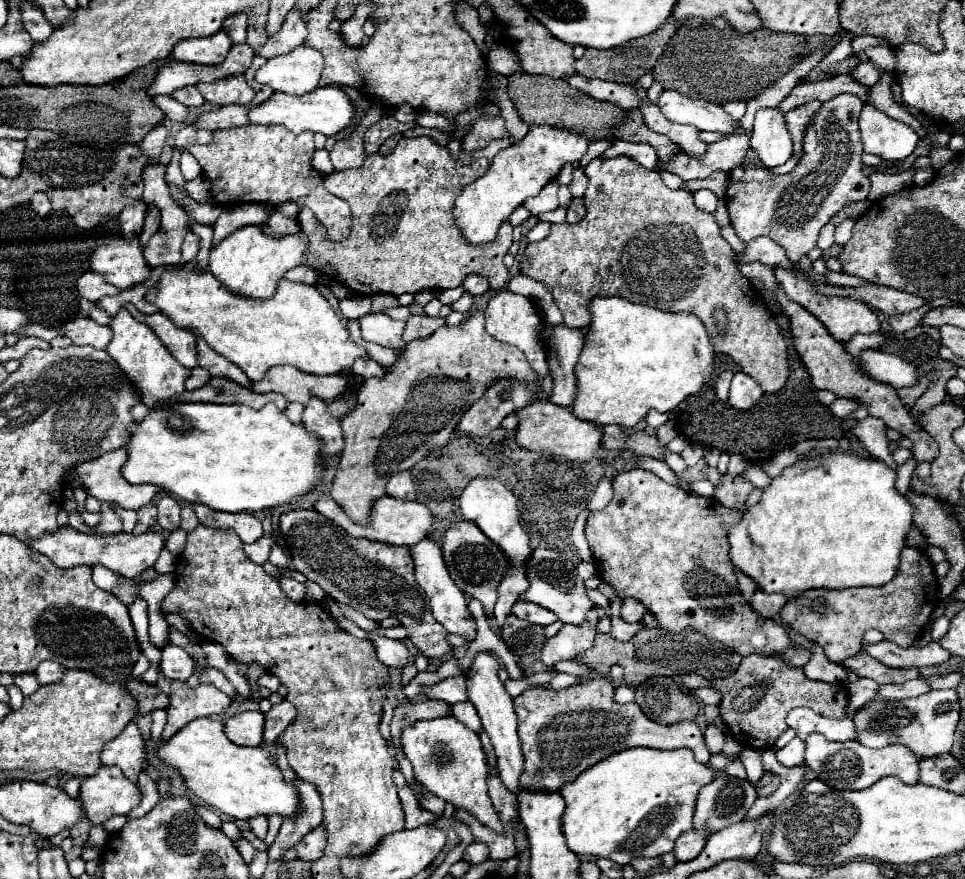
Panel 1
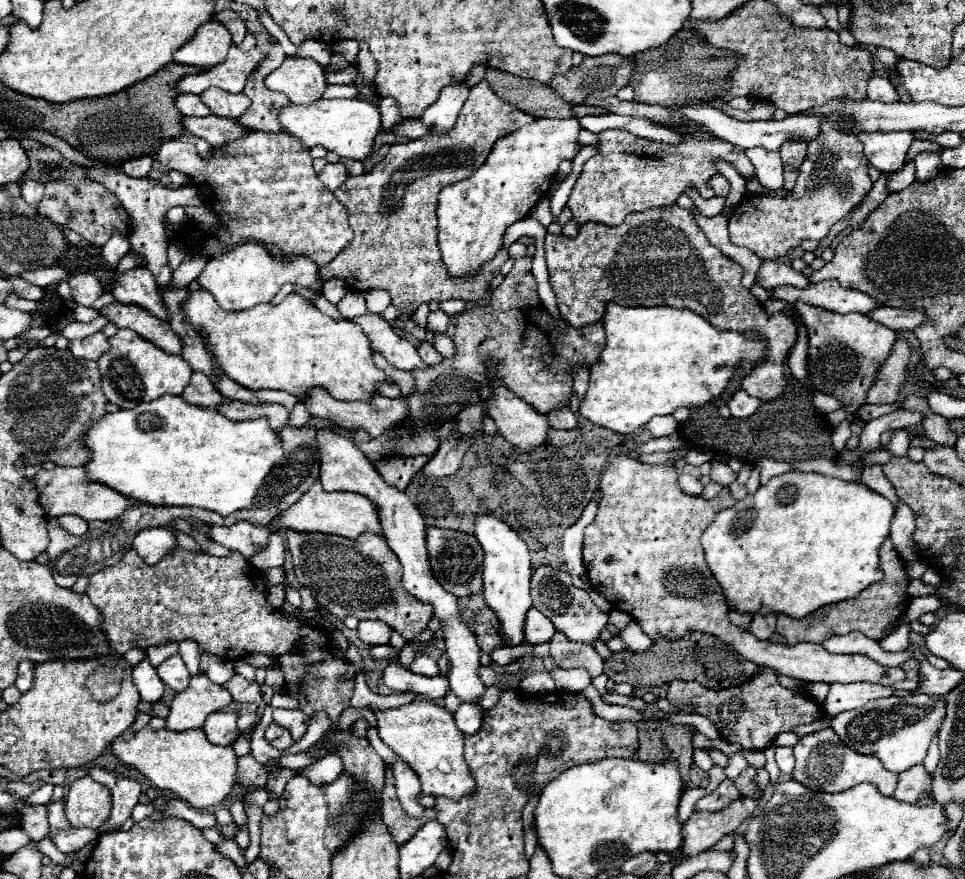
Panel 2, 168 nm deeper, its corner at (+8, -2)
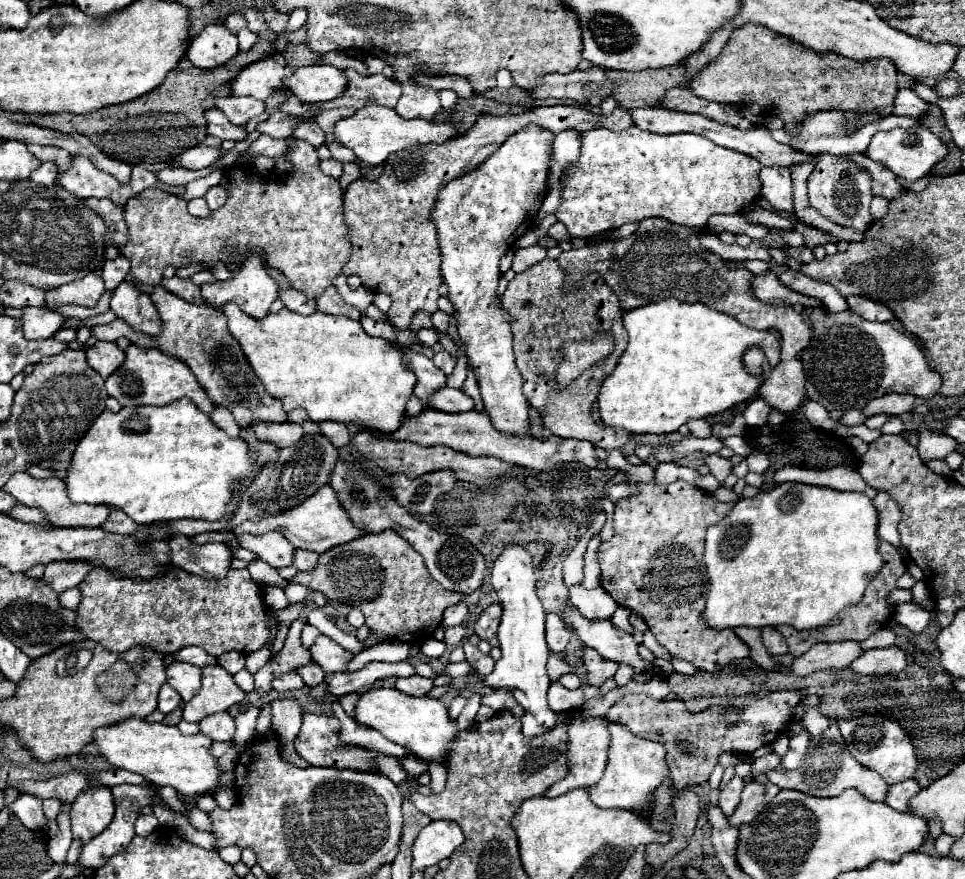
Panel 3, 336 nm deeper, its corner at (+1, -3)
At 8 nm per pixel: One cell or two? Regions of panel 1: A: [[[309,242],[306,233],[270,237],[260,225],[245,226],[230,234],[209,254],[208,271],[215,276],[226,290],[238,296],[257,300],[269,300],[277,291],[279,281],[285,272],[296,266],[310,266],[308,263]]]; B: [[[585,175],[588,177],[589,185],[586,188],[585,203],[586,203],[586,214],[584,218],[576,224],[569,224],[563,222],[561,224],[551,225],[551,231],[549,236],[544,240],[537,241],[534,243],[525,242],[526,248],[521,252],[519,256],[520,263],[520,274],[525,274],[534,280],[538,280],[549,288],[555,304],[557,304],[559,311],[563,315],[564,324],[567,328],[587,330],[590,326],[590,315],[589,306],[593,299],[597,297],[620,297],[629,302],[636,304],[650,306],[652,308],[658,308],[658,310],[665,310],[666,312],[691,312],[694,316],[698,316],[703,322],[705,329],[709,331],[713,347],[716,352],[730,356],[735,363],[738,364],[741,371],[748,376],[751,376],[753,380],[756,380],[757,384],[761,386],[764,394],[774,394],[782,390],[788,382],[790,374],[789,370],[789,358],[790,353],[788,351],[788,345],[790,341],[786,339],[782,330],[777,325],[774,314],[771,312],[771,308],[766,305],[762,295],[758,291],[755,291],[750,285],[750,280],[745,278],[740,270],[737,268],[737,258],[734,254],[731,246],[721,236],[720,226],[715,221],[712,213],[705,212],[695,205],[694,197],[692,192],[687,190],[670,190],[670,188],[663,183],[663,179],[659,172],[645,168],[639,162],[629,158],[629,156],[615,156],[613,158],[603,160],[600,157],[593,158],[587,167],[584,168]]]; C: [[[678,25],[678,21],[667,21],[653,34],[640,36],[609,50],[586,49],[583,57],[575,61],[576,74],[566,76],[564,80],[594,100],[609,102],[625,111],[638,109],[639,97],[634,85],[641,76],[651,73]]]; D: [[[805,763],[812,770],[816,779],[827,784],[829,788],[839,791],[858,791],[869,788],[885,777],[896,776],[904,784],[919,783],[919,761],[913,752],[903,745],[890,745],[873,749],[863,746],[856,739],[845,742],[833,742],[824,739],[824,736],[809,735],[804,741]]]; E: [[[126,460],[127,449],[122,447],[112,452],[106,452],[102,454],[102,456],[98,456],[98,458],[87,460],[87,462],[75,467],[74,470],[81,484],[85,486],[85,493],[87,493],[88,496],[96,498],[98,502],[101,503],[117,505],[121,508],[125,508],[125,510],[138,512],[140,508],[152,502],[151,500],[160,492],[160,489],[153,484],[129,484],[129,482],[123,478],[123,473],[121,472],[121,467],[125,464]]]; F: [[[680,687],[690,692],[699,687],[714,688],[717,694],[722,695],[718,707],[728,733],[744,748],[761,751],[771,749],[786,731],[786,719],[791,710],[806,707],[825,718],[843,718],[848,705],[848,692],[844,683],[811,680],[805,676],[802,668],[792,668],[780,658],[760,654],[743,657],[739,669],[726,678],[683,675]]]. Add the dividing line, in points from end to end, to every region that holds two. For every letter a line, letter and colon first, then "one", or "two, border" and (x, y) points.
A: one
B: one
C: two, border (576, 73), (587, 78), (605, 79), (633, 85)
D: one
E: one
F: one

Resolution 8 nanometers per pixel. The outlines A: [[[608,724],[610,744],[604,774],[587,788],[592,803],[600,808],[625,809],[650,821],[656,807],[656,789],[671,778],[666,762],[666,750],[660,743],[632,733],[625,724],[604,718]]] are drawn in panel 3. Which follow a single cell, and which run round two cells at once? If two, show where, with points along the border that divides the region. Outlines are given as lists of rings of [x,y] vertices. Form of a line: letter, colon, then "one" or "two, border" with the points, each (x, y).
A: one

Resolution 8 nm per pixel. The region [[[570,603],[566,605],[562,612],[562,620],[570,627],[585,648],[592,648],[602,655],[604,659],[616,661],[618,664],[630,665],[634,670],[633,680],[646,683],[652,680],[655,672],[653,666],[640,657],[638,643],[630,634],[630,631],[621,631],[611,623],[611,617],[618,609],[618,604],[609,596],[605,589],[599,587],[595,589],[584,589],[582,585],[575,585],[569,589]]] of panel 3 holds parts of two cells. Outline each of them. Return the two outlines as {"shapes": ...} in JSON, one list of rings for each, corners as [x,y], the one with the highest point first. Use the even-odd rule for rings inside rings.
{"shapes":[[[[577,584],[569,589],[569,599],[573,607],[579,608],[582,617],[589,620],[609,619],[619,606],[601,587],[588,590]]],[[[570,603],[566,605],[561,616],[562,620],[565,621],[572,632],[578,636],[580,641],[582,641],[585,648],[596,650],[596,652],[602,655],[604,659],[616,661],[618,664],[630,665],[634,670],[634,681],[646,683],[647,681],[652,680],[653,675],[655,675],[653,666],[644,661],[638,654],[638,643],[636,643],[634,637],[630,634],[630,631],[621,631],[616,628],[615,624],[611,623],[611,618],[605,620],[589,620],[588,618],[582,617],[579,608],[573,607]]]]}

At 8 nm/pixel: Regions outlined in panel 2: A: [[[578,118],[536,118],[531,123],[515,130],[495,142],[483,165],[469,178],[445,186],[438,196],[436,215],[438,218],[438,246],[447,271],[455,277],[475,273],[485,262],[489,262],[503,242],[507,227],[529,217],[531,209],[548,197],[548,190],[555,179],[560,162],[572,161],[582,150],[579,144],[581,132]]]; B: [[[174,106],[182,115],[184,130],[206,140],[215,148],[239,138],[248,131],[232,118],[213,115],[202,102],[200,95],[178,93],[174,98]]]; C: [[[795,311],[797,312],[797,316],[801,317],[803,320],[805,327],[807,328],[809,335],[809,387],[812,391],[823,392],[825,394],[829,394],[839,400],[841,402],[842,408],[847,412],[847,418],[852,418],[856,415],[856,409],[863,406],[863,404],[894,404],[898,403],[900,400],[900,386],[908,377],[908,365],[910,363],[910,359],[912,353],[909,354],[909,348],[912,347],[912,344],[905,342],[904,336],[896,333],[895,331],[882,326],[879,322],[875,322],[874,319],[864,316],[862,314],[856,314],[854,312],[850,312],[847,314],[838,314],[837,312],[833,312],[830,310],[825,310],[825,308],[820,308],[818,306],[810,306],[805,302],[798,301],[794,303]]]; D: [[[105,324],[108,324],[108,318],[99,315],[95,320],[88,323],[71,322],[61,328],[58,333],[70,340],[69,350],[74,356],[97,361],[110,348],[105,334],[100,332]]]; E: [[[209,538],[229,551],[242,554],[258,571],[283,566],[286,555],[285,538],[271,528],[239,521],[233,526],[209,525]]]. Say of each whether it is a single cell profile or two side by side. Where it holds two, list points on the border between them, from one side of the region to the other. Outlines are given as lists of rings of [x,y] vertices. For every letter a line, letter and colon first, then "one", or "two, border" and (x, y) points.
A: one
B: two, border (211, 114), (204, 116), (182, 116)
C: two, border (899, 334), (886, 359), (879, 366), (876, 377), (866, 392), (866, 402)
D: two, border (99, 331), (97, 330), (84, 337), (70, 340)
E: two, border (271, 531), (267, 536), (266, 544), (248, 561)

